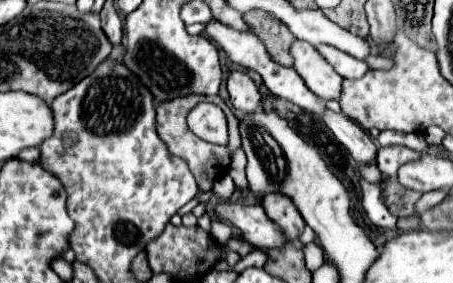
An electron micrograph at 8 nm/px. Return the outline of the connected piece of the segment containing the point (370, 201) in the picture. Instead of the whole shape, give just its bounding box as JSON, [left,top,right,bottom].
[361,180,397,228]

